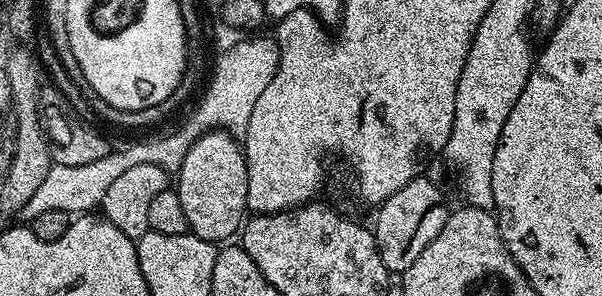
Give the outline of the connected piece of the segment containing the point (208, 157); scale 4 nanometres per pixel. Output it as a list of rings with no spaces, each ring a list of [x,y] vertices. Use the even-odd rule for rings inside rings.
[[[209,130],[194,140],[187,156],[183,156],[183,164],[175,172],[175,189],[179,204],[183,204],[183,213],[187,216],[189,233],[214,244],[228,243],[232,239],[229,237],[240,231],[247,214],[247,164],[245,151],[238,139],[223,130]]]

